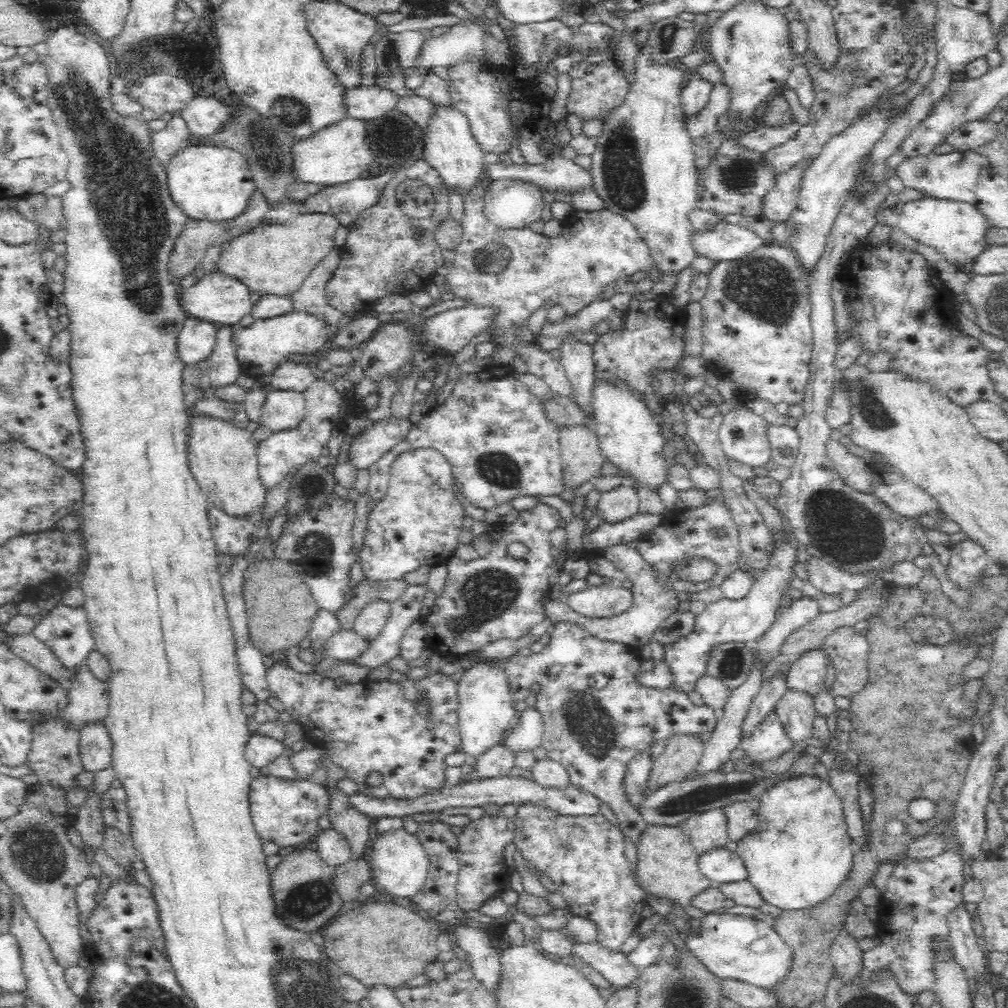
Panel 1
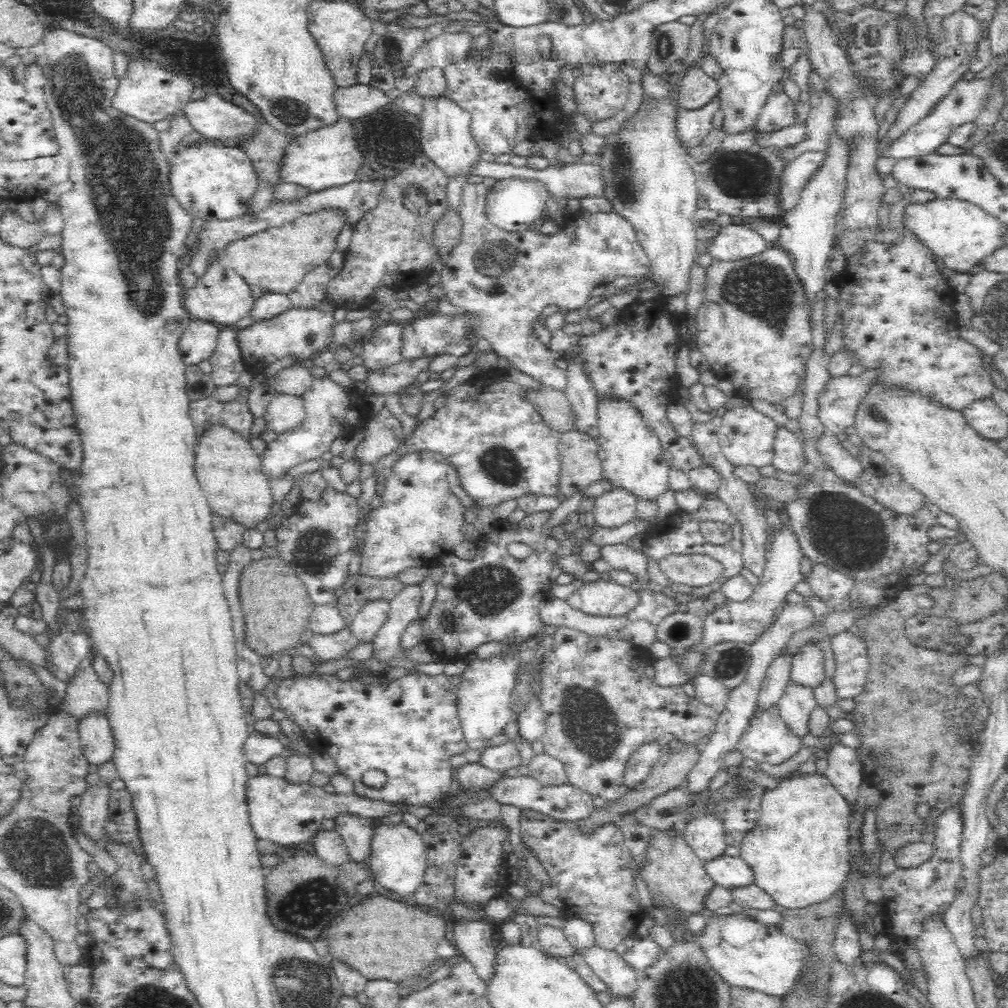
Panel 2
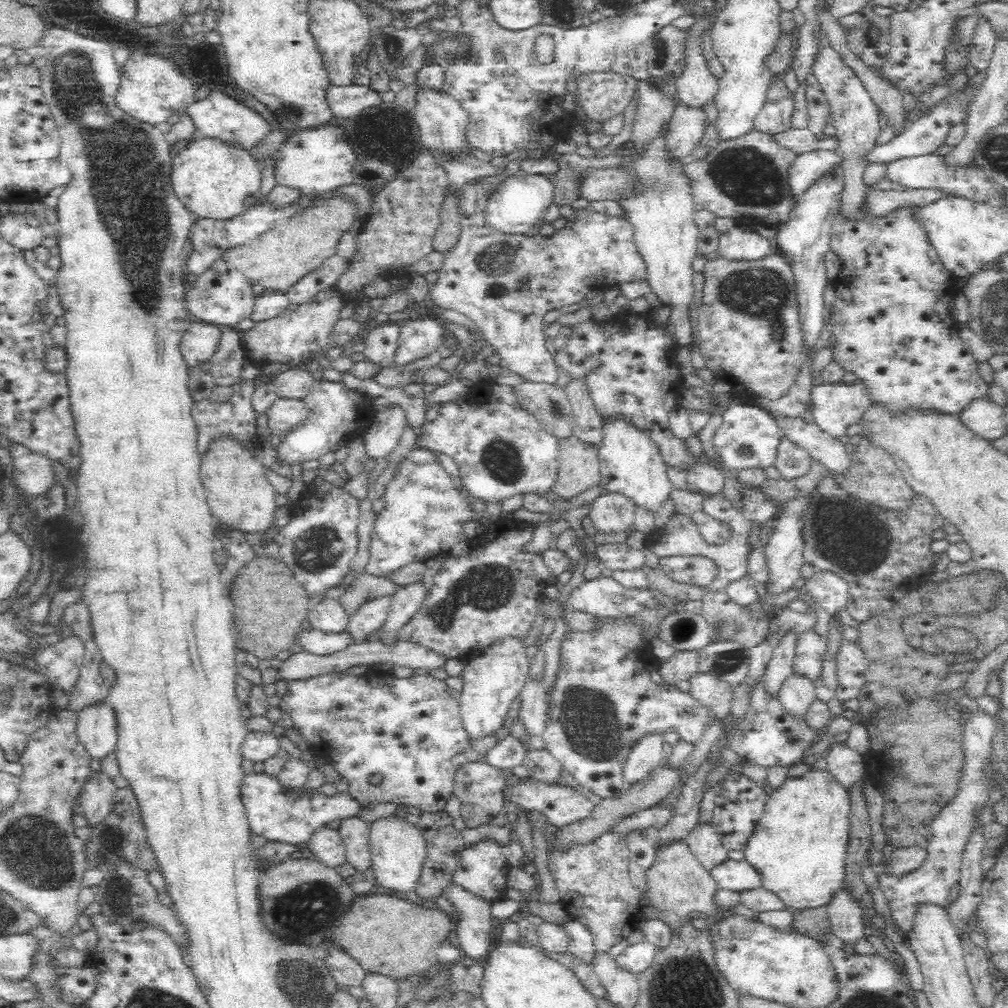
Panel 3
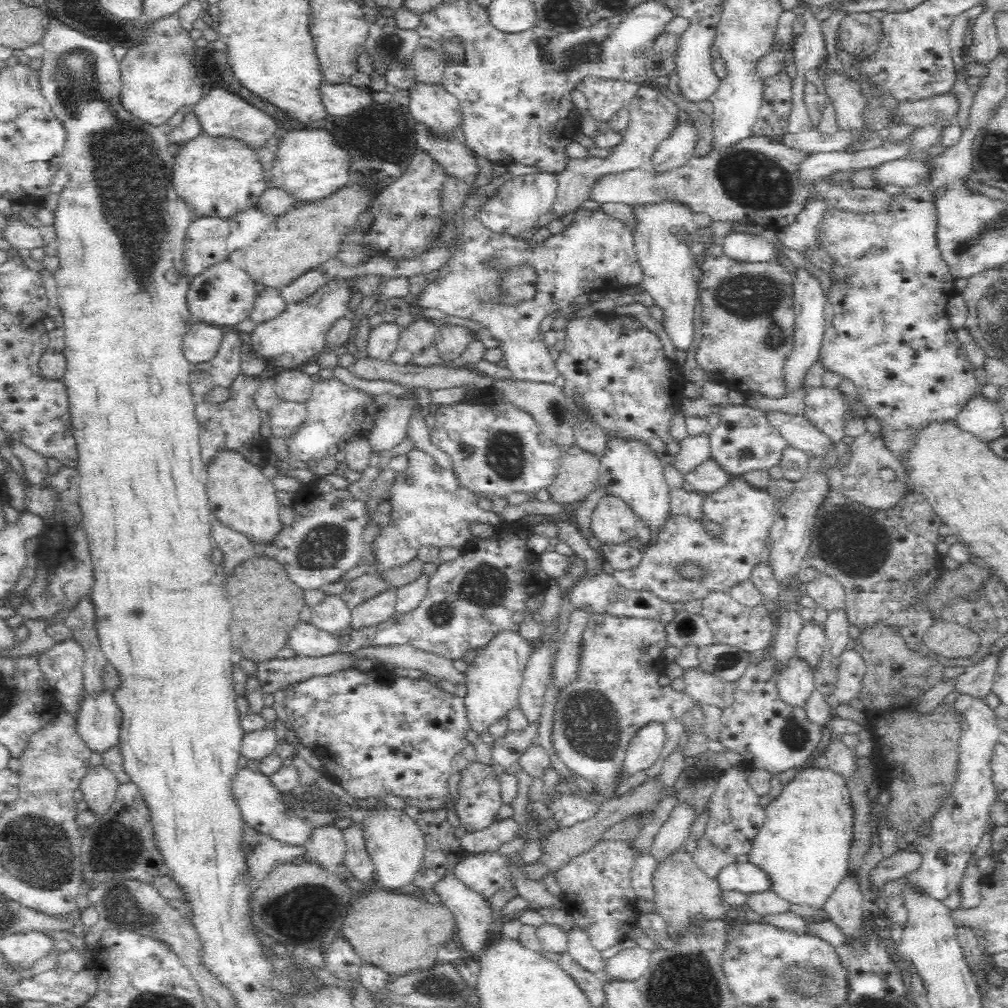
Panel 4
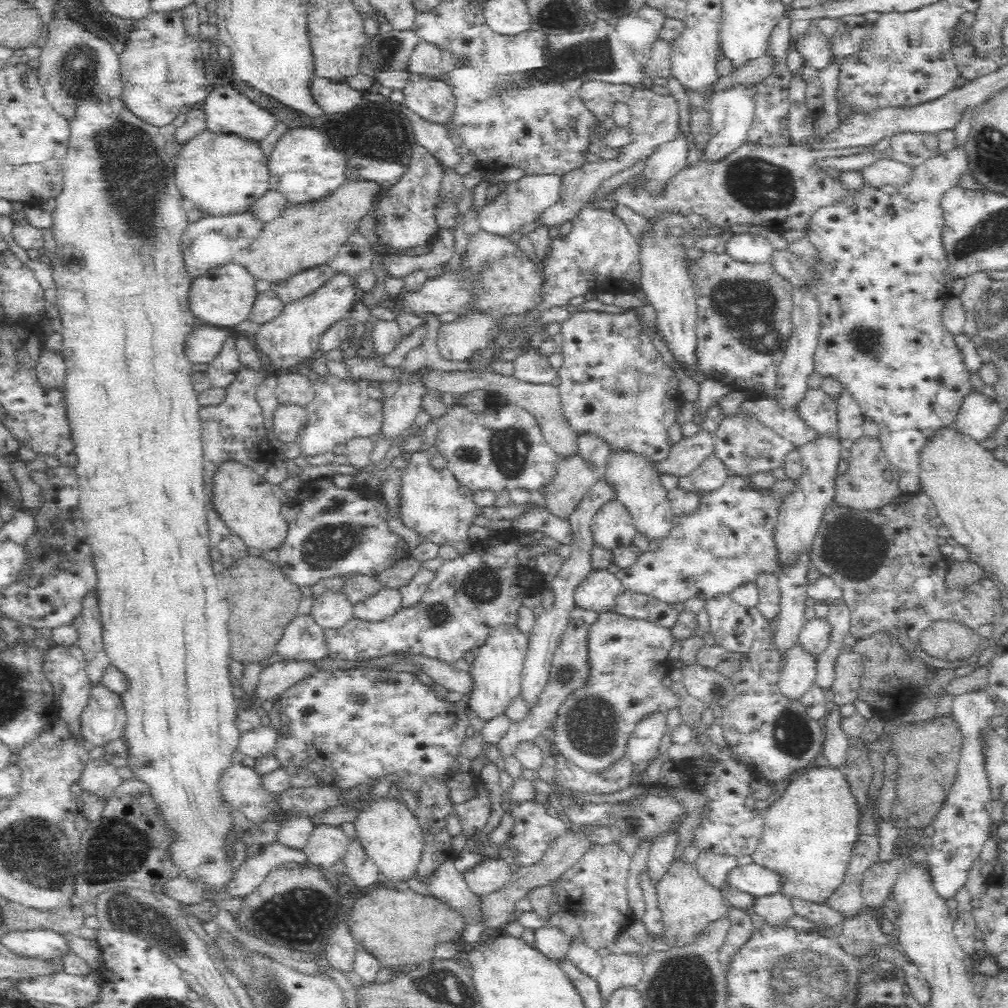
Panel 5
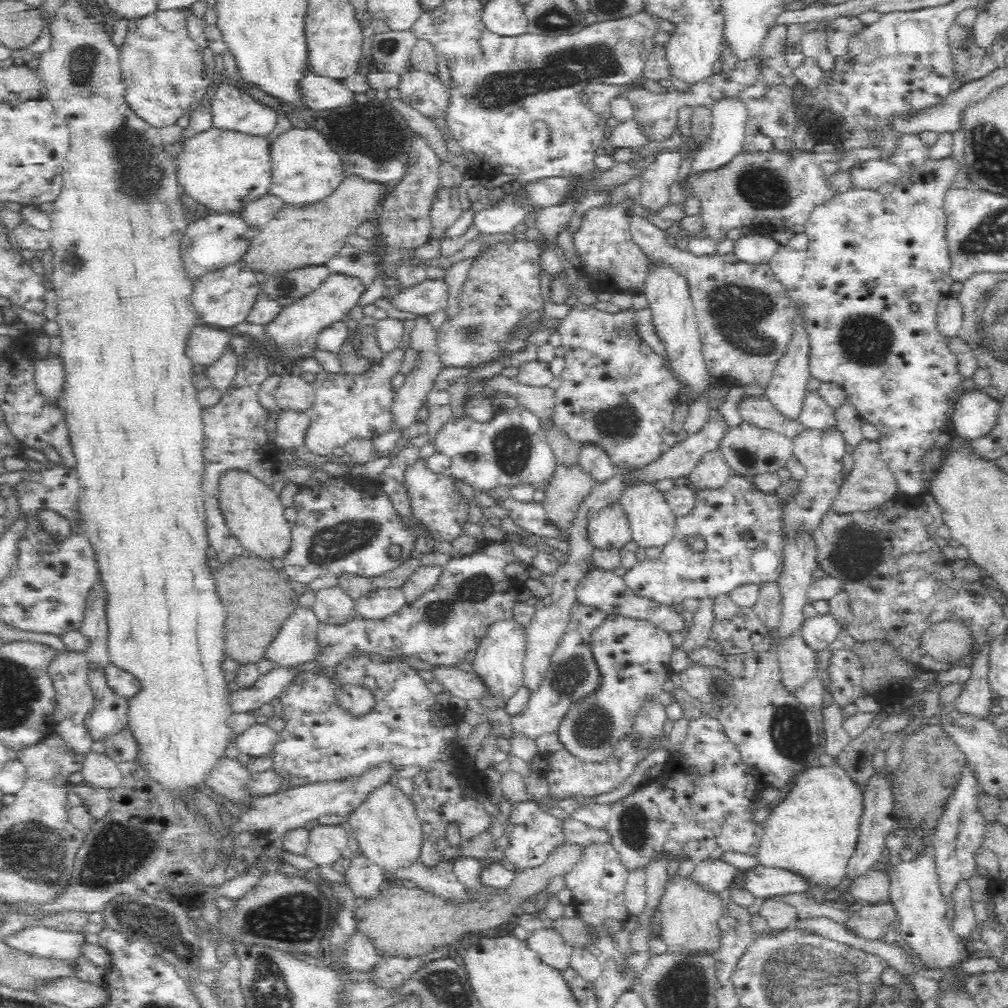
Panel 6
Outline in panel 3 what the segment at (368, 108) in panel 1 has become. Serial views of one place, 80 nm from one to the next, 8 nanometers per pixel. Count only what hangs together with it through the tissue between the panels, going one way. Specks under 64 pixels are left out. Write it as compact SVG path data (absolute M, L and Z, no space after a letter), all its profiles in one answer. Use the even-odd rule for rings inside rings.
M326 84L324 100L333 116L350 118L363 112L365 108L381 102L378 91L369 86L348 84L346 86Z

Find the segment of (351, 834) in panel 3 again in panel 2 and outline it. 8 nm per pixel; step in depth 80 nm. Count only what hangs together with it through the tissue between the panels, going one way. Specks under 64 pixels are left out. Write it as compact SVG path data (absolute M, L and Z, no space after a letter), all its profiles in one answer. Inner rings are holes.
M340 815L335 820L335 831L342 837L347 846L350 861L367 865L371 855L371 836L376 820L362 819L358 815Z

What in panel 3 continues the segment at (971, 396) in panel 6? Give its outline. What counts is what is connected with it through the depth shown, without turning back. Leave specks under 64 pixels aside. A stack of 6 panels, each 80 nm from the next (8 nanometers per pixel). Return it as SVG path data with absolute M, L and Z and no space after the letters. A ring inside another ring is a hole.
M987 395L971 400L956 416L962 425L983 439L991 441L1006 435L1003 408Z

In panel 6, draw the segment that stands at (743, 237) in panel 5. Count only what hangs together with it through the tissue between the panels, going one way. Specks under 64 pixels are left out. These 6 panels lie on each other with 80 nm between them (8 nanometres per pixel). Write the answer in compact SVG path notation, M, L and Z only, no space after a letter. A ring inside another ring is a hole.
M760 230L740 237L735 242L734 253L744 263L764 266L781 246L769 233Z

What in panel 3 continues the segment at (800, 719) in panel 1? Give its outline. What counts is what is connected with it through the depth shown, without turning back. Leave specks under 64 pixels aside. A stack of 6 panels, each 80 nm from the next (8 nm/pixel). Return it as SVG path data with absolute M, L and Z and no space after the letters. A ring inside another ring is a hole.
M793 666L786 680L780 682L778 693L779 701L786 710L795 714L805 714L815 696L813 679Z

